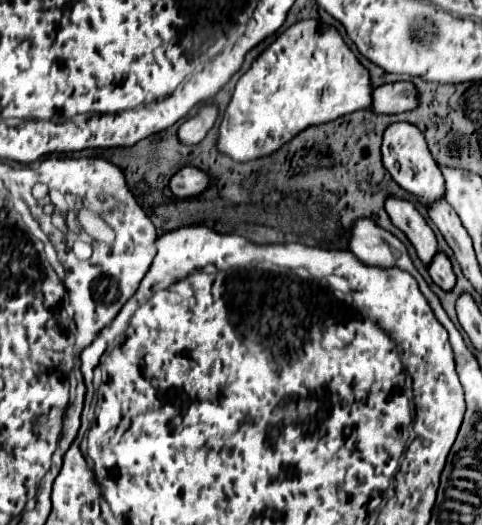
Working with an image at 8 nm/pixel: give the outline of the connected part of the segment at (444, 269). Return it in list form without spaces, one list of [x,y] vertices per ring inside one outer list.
[[[439,252],[439,254],[435,256],[435,260],[431,262],[429,274],[431,274],[433,282],[435,282],[441,290],[445,290],[445,292],[451,292],[451,290],[453,290],[453,286],[455,286],[455,274],[453,274],[453,268],[451,268],[449,258],[447,258],[443,252]]]

